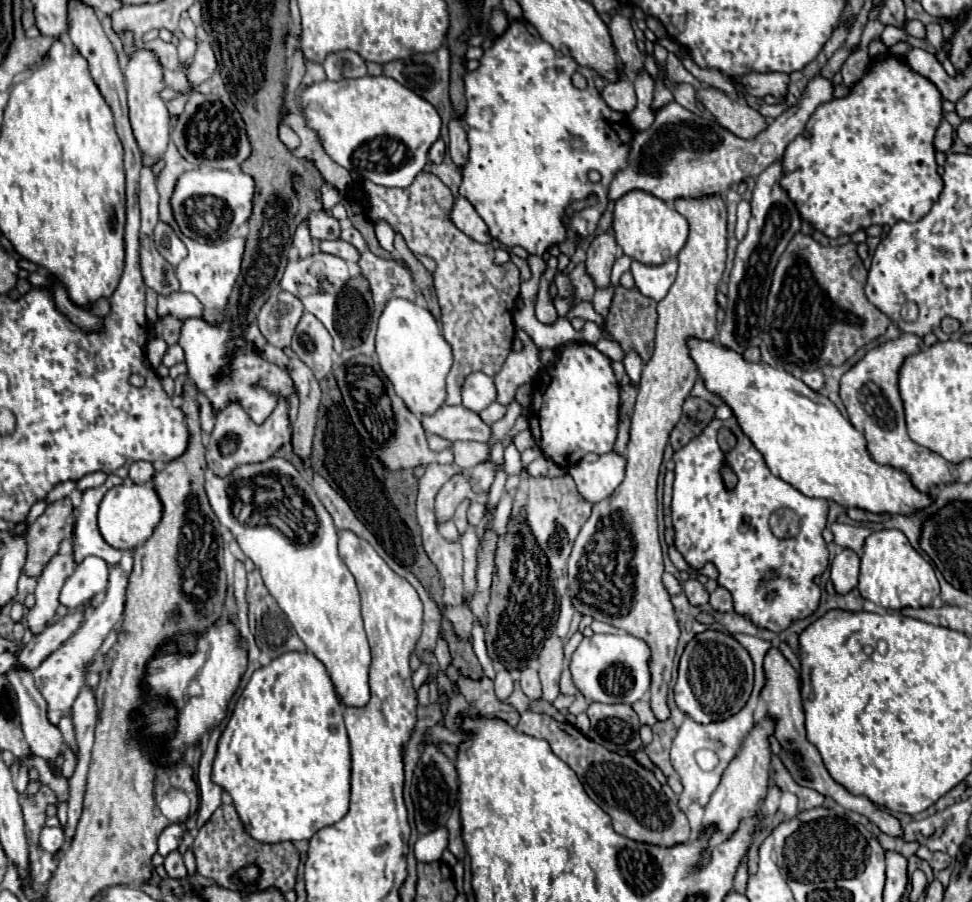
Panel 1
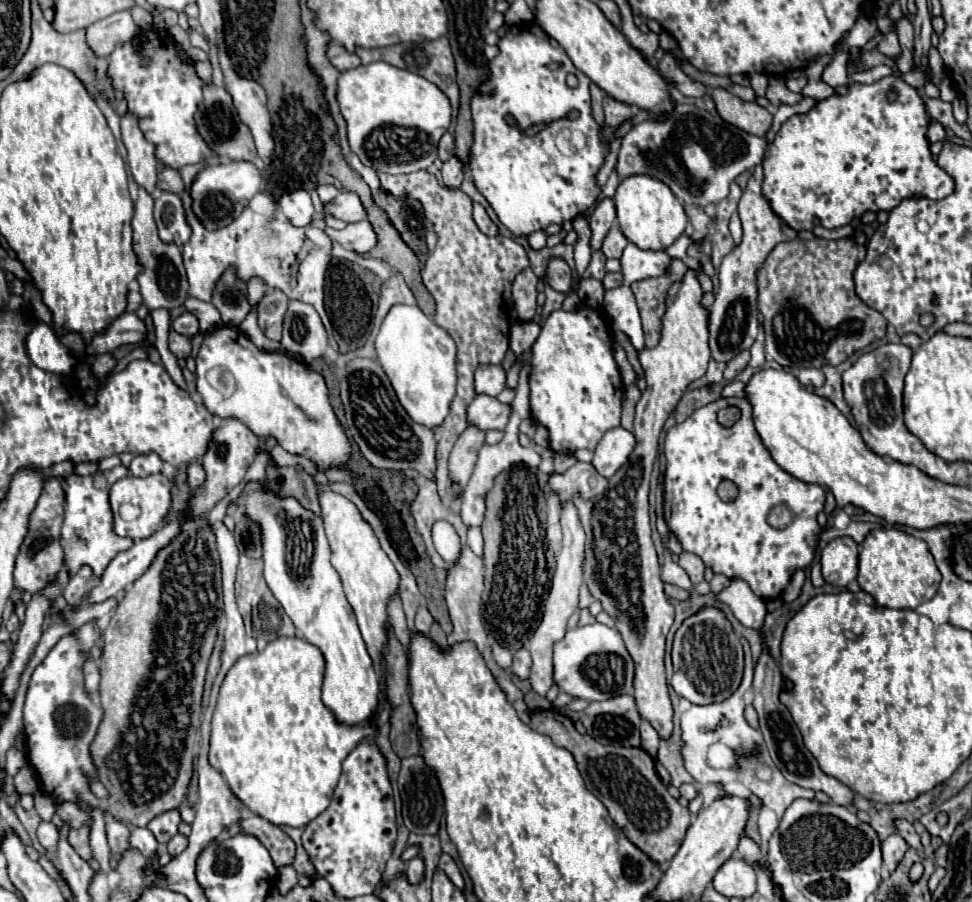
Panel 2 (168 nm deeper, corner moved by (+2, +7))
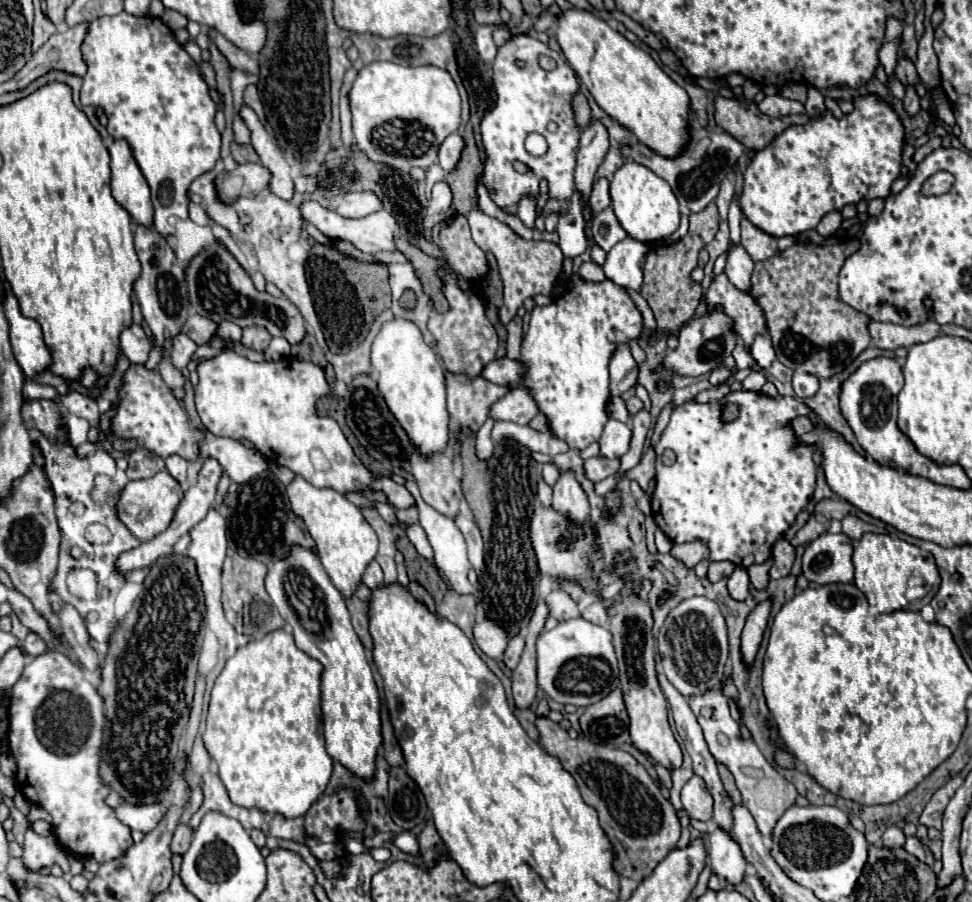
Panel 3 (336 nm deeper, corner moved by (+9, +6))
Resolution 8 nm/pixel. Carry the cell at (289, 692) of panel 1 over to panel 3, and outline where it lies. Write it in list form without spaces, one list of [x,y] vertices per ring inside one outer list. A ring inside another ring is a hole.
[[[274,630],[262,640],[248,642],[246,646],[238,648],[232,658],[226,660],[226,666],[212,688],[204,746],[216,760],[220,780],[224,782],[234,804],[296,818],[304,816],[326,790],[334,762],[330,756],[326,756],[322,736],[322,670],[322,664],[298,650],[292,634],[286,634],[284,630]]]

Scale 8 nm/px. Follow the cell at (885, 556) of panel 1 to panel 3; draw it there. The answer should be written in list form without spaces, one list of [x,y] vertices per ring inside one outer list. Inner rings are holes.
[[[866,534],[860,538],[852,556],[856,574],[854,584],[866,596],[874,614],[894,610],[922,610],[940,588],[940,574],[934,558],[906,540],[888,534]]]

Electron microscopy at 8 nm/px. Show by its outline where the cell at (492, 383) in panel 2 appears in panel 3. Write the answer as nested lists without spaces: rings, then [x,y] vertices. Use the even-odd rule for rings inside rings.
[[[508,356],[492,360],[480,376],[486,376],[486,380],[494,384],[518,384],[524,380],[526,366],[522,360],[512,360]]]

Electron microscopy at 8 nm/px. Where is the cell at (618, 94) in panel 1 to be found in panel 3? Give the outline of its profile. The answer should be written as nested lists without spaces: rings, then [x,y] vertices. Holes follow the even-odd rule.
[[[594,122],[580,136],[580,148],[578,148],[576,172],[574,172],[574,184],[576,184],[576,192],[582,196],[582,214],[586,222],[592,220],[588,198],[596,178],[596,168],[604,160],[606,152],[608,152],[608,132],[600,122]]]

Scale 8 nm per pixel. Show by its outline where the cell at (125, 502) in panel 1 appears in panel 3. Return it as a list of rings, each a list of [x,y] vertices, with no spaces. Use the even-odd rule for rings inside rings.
[[[166,470],[158,472],[156,476],[146,478],[146,480],[132,480],[124,488],[124,492],[120,494],[118,516],[138,540],[146,542],[146,540],[152,540],[154,536],[158,536],[160,532],[164,532],[170,526],[182,496],[184,496],[184,490]]]

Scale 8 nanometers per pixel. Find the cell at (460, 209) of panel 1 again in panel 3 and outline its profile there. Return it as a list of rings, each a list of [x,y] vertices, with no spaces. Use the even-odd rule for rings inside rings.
[[[474,210],[468,214],[468,222],[470,222],[470,232],[472,232],[472,240],[476,242],[478,248],[488,250],[494,254],[496,262],[498,262],[498,274],[502,278],[504,284],[504,304],[498,310],[500,322],[508,324],[518,308],[522,306],[522,302],[530,296],[536,294],[550,294],[552,286],[562,270],[562,260],[564,254],[560,250],[558,244],[554,242],[544,242],[544,240],[524,240],[522,236],[518,236],[508,224],[484,214],[482,210]]]

